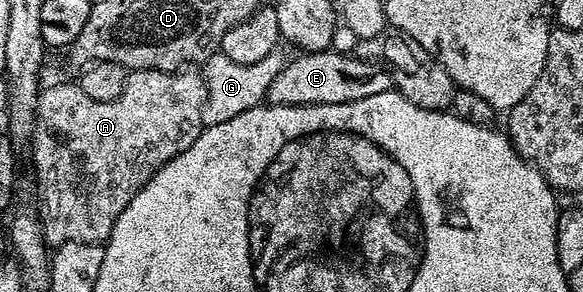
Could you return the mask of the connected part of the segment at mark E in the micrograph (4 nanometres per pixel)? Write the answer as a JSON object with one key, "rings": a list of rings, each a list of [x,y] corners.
{"rings":[[[335,48],[303,52],[288,61],[277,74],[277,80],[267,90],[266,101],[273,106],[316,106],[345,104],[377,96],[377,92],[392,89],[391,73],[378,62],[357,58],[354,53],[338,54]]]}

